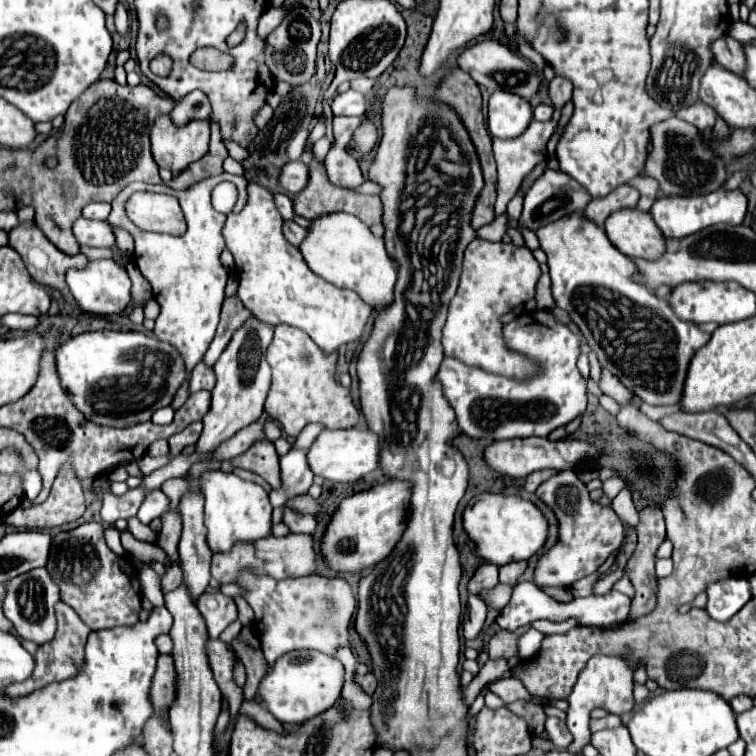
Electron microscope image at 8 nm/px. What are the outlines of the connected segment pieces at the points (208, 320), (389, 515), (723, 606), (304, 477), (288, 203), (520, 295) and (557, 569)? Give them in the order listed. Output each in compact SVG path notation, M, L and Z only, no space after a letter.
M223 173L211 179L205 179L197 185L193 185L187 191L173 191L173 189L163 189L163 193L171 193L173 197L179 199L181 209L185 213L187 219L187 231L183 233L183 237L171 237L167 233L151 233L151 231L141 231L137 229L123 211L125 201L135 193L135 191L161 191L155 189L155 185L147 185L147 183L131 183L127 185L117 199L113 201L113 211L109 215L109 223L115 227L121 227L125 231L129 231L135 239L135 253L133 253L133 261L137 263L139 271L147 277L147 281L153 287L153 295L157 299L157 303L161 305L161 313L155 319L155 337L159 341L165 341L169 345L173 345L187 369L187 379L185 383L177 389L171 407L177 411L187 399L189 399L189 373L193 371L193 367L203 359L205 349L209 347L211 339L215 337L215 329L219 323L219 313L221 313L221 303L225 299L225 283L227 283L227 271L223 269L219 255L225 249L225 241L221 235L225 217L223 213L215 211L211 205L211 191L215 185L219 185L221 181L231 181L237 187L237 203L233 207L233 213L239 213L245 203L247 203L247 181L245 177L237 177L231 173Z
M385 481L383 485L345 497L331 515L331 521L321 537L321 555L327 567L333 571L357 573L383 561L401 539L407 507L409 483L405 481Z
M729 577L729 579L713 581L707 585L705 593L707 593L705 611L715 621L729 621L753 597L749 579L745 577L741 579Z
M291 449L281 457L281 487L269 493L273 507L283 507L289 499L309 491L313 473L305 461L305 453L305 449Z
M275 193L275 205L283 219L293 219L293 201L285 193Z
M485 239L471 241L465 249L461 283L449 305L449 317L443 327L445 357L459 359L465 365L485 369L487 373L511 379L515 377L517 381L525 381L535 375L539 371L537 363L505 345L501 335L501 317L535 297L539 277L539 263L527 247L515 247L513 243L491 243Z
M561 471L549 481L541 483L535 491L537 497L555 511L557 519L569 523L577 523L573 527L577 529L559 529L559 539L555 547L551 547L547 553L543 553L537 561L533 581L537 587L565 587L571 589L575 581L587 577L589 573L595 573L605 559L617 551L625 539L625 527L623 521L617 517L617 513L611 507L603 507L595 501L591 501L589 491L585 483L573 473L573 471Z

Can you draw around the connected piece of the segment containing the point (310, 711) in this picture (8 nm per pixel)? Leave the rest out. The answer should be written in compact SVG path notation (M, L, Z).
M291 651L285 653L267 673L259 685L259 695L267 703L267 709L287 725L301 725L315 715L331 709L343 691L345 669L339 659L321 651Z

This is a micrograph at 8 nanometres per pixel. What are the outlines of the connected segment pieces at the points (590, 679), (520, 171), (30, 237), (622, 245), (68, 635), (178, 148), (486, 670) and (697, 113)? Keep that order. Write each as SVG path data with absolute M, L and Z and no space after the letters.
M595 655L587 669L581 673L573 693L569 695L569 711L567 711L567 727L573 735L573 743L567 747L569 753L583 753L583 747L591 743L591 731L589 731L589 713L593 709L605 709L607 713L625 715L631 713L635 707L633 699L633 671L627 667L627 663L619 657L607 657L607 655Z
M531 121L531 125L527 127L527 131L523 135L519 135L517 139L493 139L493 153L495 153L495 161L497 161L497 171L499 171L499 181L497 181L497 203L495 203L495 213L501 215L507 209L507 203L517 195L521 181L531 173L531 169L545 159L547 153L547 141L551 139L553 131L555 131L555 121Z
M33 221L21 223L21 225L17 225L15 229L11 229L11 231L9 231L9 245L21 255L21 259L23 259L23 263L25 263L29 275L31 275L37 283L41 283L41 285L45 285L45 287L51 287L51 289L57 289L57 291L65 297L65 303L69 303L71 307L77 307L81 313L85 313L85 311L77 305L77 301L73 301L73 297L71 297L71 293L69 293L69 287L67 287L67 283L65 283L65 271L67 271L67 269L83 269L83 267L89 263L87 255L81 253L81 255L69 257L69 255L61 253L61 251L41 233L41 229L35 227Z
M619 209L605 219L605 233L609 241L629 257L661 257L665 249L663 233L657 229L653 217L641 209Z
M59 601L55 605L55 615L57 615L57 635L53 641L45 643L43 647L37 649L35 653L35 669L33 673L29 675L29 679L21 681L21 683L13 683L9 685L7 689L7 695L11 697L21 697L21 695L27 695L35 689L41 689L53 681L65 681L65 679L71 679L75 677L83 665L85 665L85 641L87 641L87 635L91 633L91 629L79 619L79 615L69 607L65 605L63 601Z
M159 117L151 131L151 153L159 167L165 167L173 173L185 171L191 163L199 161L209 151L209 123L207 121L191 121L187 127L177 129L169 117Z
M489 659L489 661L481 667L479 675L469 683L469 687L465 687L465 703L471 705L471 703L475 701L475 697L477 697L477 693L481 691L481 687L487 685L487 683L493 683L493 681L501 679L505 671L509 671L507 659Z
M697 101L697 103L691 105L689 109L681 109L681 111L677 113L677 117L693 123L693 125L699 127L701 131L709 131L709 129L713 129L713 125L715 125L717 113L715 113L709 105L705 105L703 101Z

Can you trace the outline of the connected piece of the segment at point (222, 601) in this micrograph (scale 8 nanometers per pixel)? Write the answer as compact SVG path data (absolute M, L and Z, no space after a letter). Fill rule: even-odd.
M205 593L197 601L201 615L205 617L207 631L211 639L217 639L221 631L237 619L237 605L231 597L223 593Z

